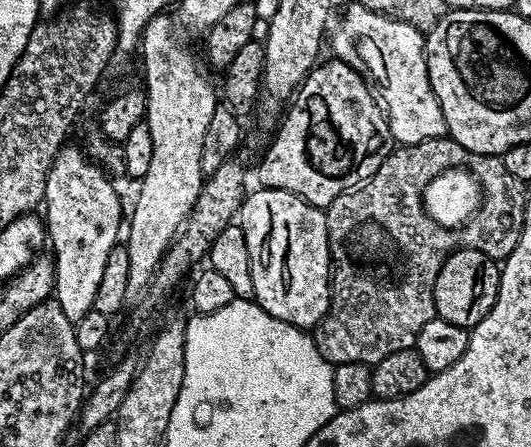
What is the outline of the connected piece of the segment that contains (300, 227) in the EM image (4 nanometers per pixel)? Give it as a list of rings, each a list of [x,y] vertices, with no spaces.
[[[251,189],[242,201],[240,225],[252,260],[253,301],[264,312],[299,328],[314,328],[330,307],[330,237],[325,213],[287,190]]]

